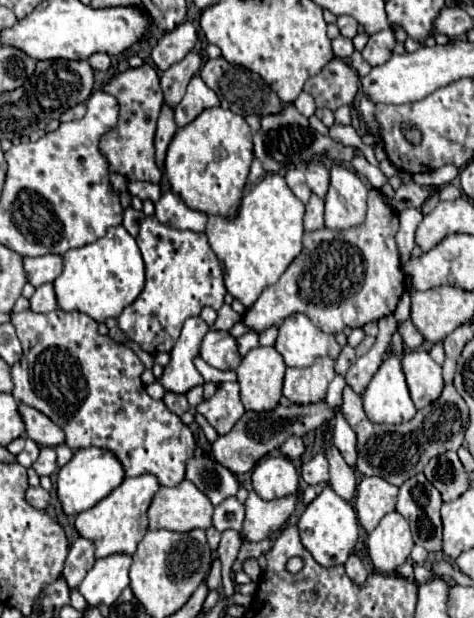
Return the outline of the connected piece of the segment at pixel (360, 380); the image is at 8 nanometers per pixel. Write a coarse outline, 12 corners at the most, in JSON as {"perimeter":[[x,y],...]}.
{"perimeter":[[393,316],[379,320],[379,334],[365,356],[345,374],[359,394],[379,370],[391,336],[397,330]]}

